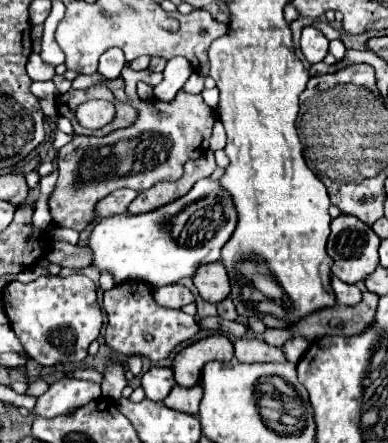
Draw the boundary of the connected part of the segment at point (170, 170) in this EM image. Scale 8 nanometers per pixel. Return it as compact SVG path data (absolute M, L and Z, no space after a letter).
M121 78L109 80L109 88L117 100L131 104L139 116L129 128L115 130L105 138L75 136L59 150L59 180L47 200L55 226L81 232L95 218L95 204L109 192L119 188L141 192L161 180L179 180L183 176L183 164L209 150L215 116L201 94L179 90L173 102L161 102L155 98L133 102L125 96Z

